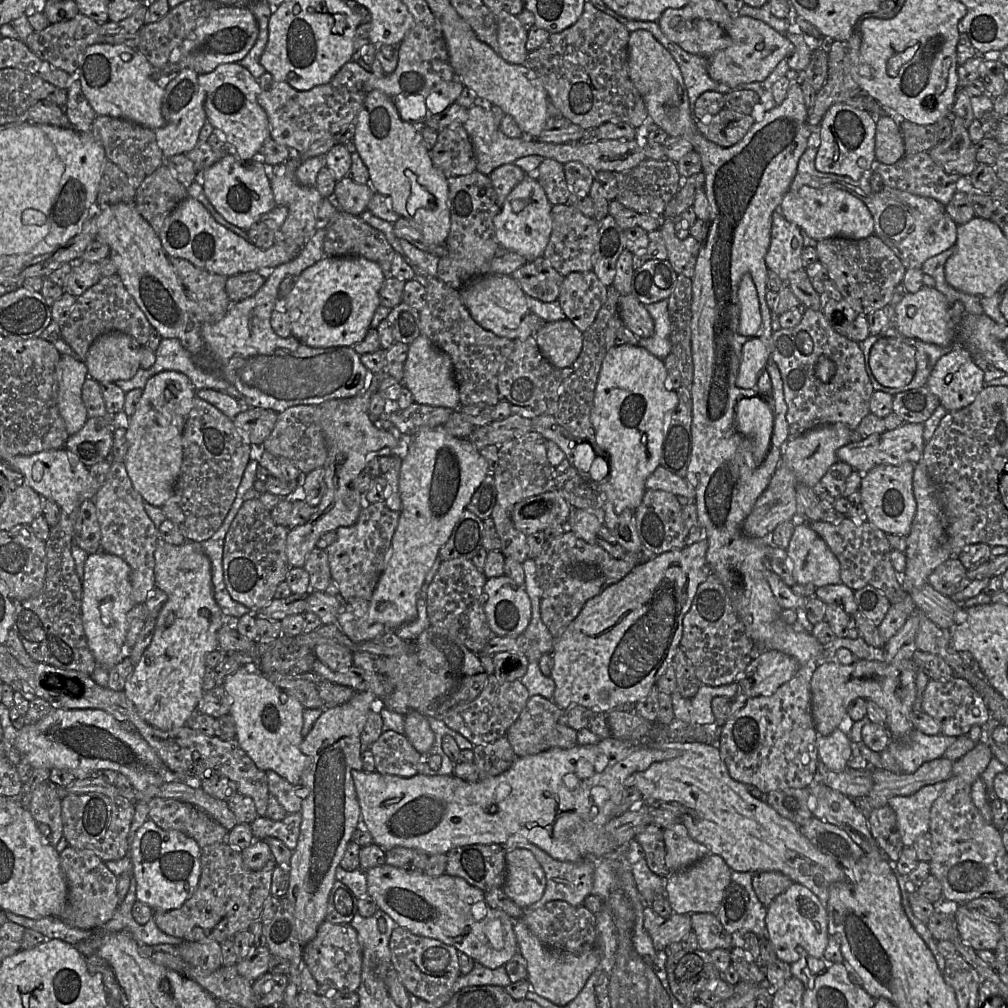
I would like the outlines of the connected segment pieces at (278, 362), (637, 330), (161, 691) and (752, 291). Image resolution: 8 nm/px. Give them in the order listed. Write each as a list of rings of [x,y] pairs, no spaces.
[[[327,228],[316,229],[306,241],[300,253],[292,260],[276,266],[265,279],[261,288],[251,297],[232,303],[225,316],[216,323],[203,323],[201,336],[212,357],[213,367],[198,365],[192,355],[176,338],[162,339],[155,352],[156,361],[150,369],[140,368],[131,380],[118,380],[116,385],[125,393],[133,389],[143,390],[152,376],[162,371],[177,371],[185,374],[196,390],[212,389],[228,394],[242,401],[250,408],[270,409],[281,413],[297,405],[319,405],[332,399],[350,398],[360,393],[366,386],[372,373],[362,364],[360,355],[352,346],[333,346],[313,348],[299,341],[294,336],[282,338],[271,327],[270,318],[279,300],[278,290],[283,279],[298,276],[306,268],[314,265],[324,257],[323,243]]]
[[[633,294],[620,295],[619,315],[625,326],[636,336],[648,338],[654,334],[654,321],[645,305]]]
[[[159,537],[154,559],[155,587],[163,590],[168,599],[157,616],[152,640],[127,678],[123,692],[141,718],[158,729],[168,731],[187,725],[189,719],[198,712],[205,692],[205,658],[209,652],[219,648],[217,634],[223,625],[223,614],[214,598],[211,562],[200,542],[186,540],[181,545],[172,545]]]
[[[749,273],[741,277],[738,299],[740,302],[738,332],[743,336],[754,336],[762,326],[762,315],[757,289]]]

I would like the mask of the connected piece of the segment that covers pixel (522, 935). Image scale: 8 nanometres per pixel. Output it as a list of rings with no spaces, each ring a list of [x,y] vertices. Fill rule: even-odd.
[[[522,919],[516,920],[514,932],[518,943],[519,953],[525,958],[527,963],[527,980],[530,983],[531,989],[541,997],[546,998],[556,1005],[564,1006],[575,999],[599,964],[600,957],[598,950],[595,949],[595,942],[594,947],[584,953],[570,954],[556,952],[545,947],[532,934]]]

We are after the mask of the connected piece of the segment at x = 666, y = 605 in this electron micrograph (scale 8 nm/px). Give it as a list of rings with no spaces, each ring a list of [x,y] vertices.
[[[704,537],[682,549],[650,557],[584,604],[578,616],[555,640],[550,653],[553,658],[550,677],[555,683],[552,701],[558,707],[564,710],[578,704],[595,712],[607,713],[622,709],[625,703],[635,704],[647,697],[668,666],[672,665],[680,648],[684,616],[692,605],[698,586],[711,573],[706,561],[707,549],[708,541]]]

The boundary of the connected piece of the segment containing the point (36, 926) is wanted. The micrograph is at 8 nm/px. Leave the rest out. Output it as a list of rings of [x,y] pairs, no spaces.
[[[9,911],[3,912],[11,922],[37,931],[46,939],[59,939],[70,945],[76,945],[78,942],[88,939],[94,934],[94,930],[82,930],[72,927],[59,917],[32,919]]]

